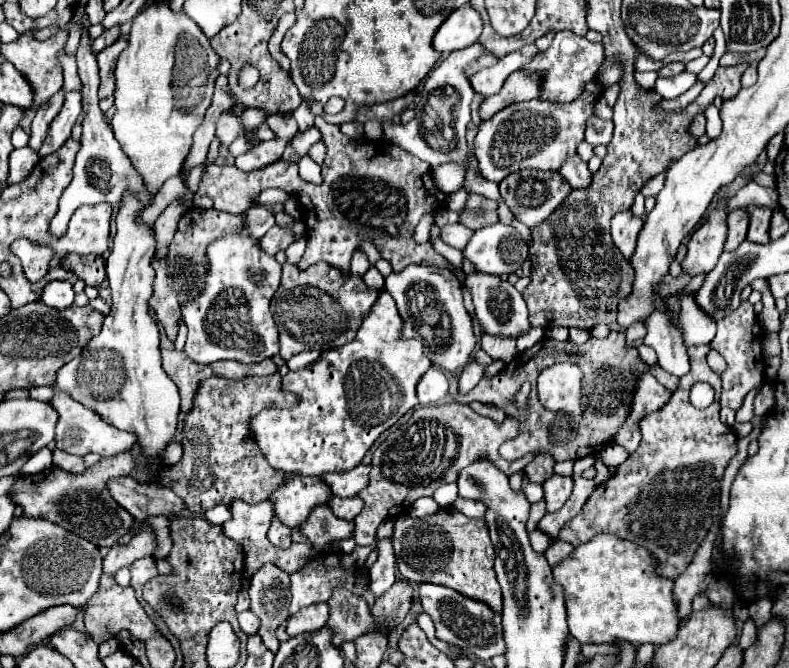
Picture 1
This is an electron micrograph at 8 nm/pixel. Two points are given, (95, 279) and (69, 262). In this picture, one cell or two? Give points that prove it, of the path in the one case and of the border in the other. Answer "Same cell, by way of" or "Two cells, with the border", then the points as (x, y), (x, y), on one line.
Same cell, by way of (86, 274)

